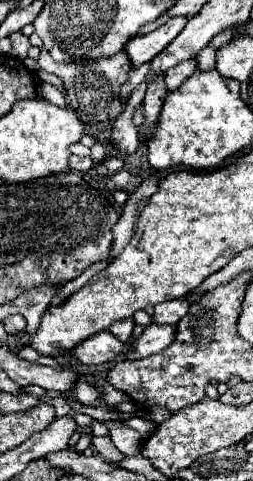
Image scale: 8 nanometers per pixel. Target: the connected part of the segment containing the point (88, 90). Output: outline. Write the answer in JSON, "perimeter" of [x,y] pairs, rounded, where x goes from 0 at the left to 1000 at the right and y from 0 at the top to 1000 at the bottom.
{"perimeter":[[[130,71],[115,77],[115,83],[126,96],[162,100],[162,116],[146,125],[154,146],[217,154],[257,170],[265,225],[281,225],[304,237],[304,245],[320,245],[320,254],[336,262],[336,274],[352,283],[368,283],[383,295],[415,295],[431,287],[431,270],[447,262],[447,249],[494,225],[494,216],[470,212],[470,183],[510,158],[510,146],[518,146],[510,121],[486,108],[470,108],[439,121],[399,121],[399,125],[360,125],[360,129],[336,125],[336,129],[289,129],[289,133],[225,133],[194,116],[194,108],[170,100],[170,85],[154,75]]]}

